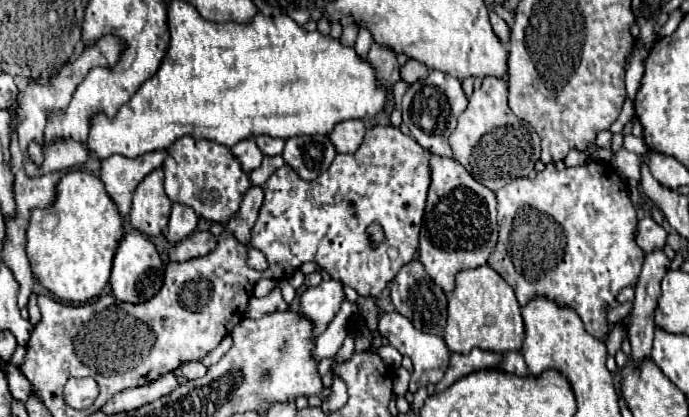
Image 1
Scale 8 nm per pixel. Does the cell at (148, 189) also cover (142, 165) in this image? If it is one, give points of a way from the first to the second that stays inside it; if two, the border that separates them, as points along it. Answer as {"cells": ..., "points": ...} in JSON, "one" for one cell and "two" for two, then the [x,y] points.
{"cells":"two","points":[[126,219],[132,206],[135,190],[141,183],[141,180],[157,170],[157,168],[162,168]]}

